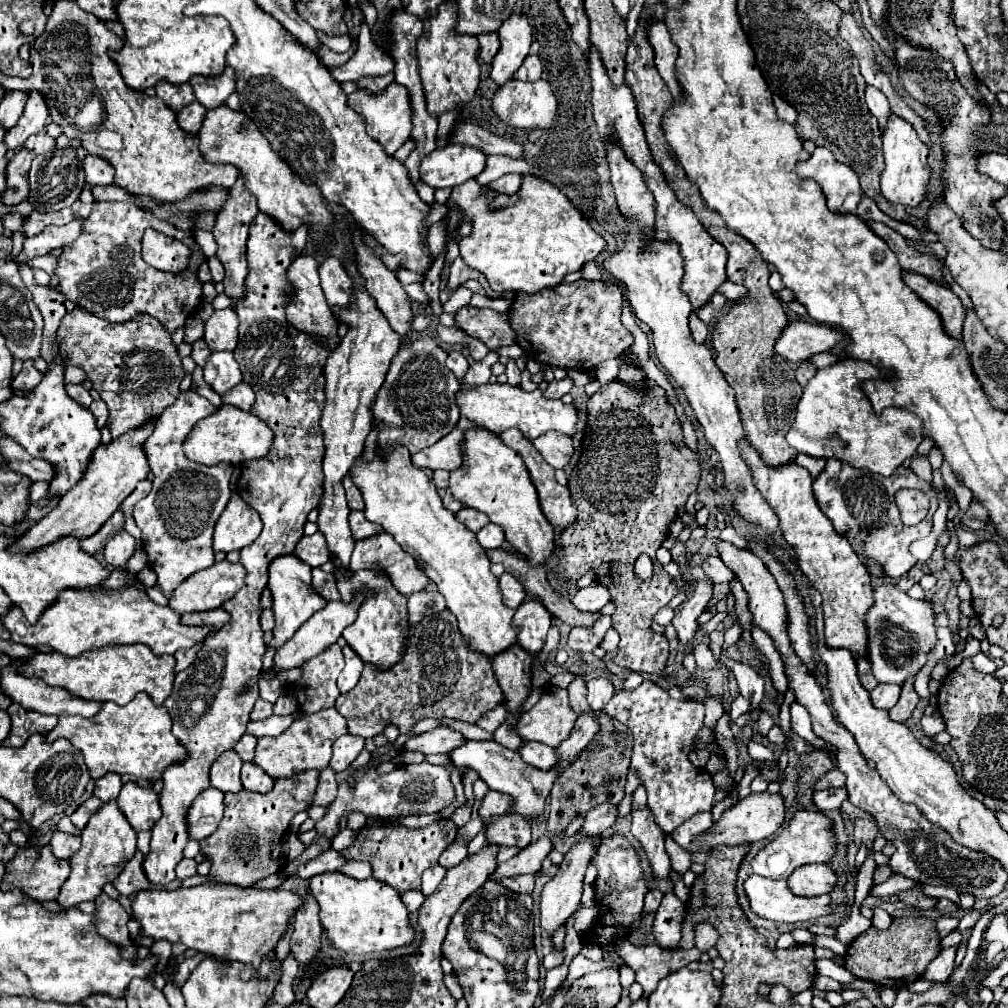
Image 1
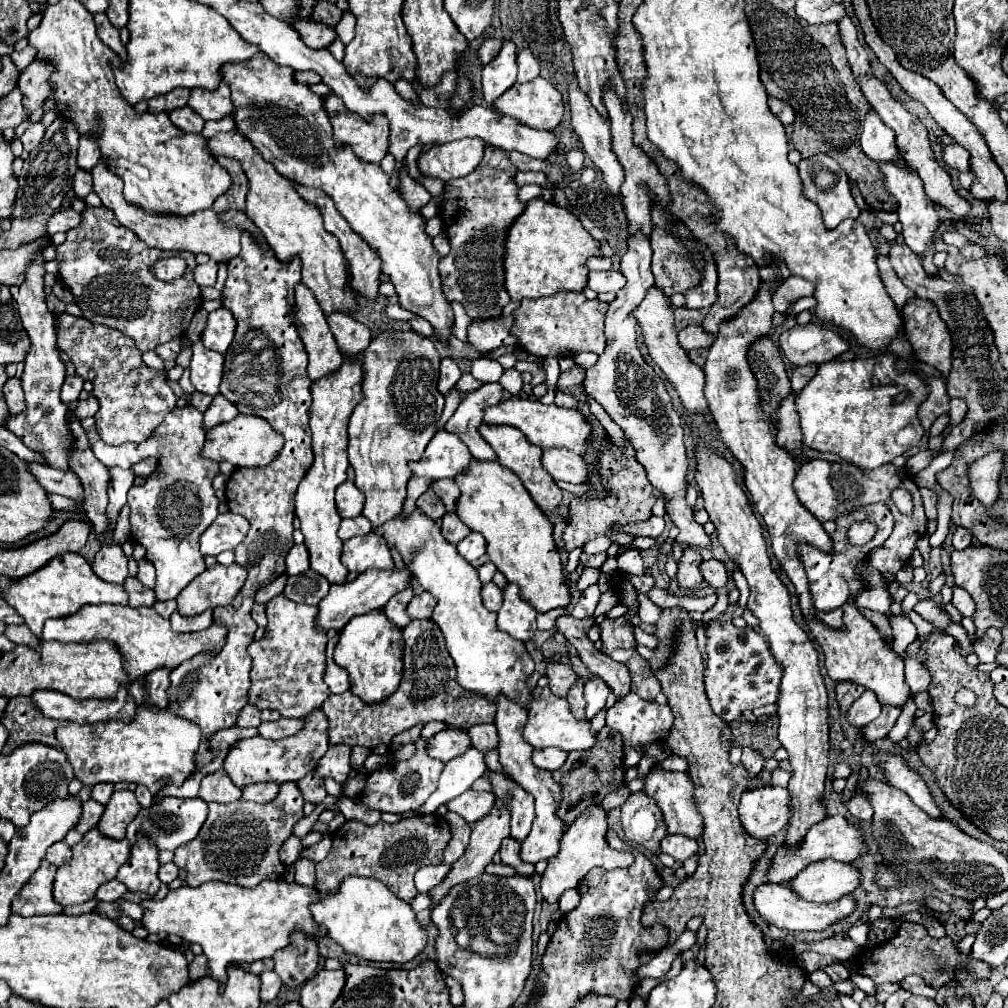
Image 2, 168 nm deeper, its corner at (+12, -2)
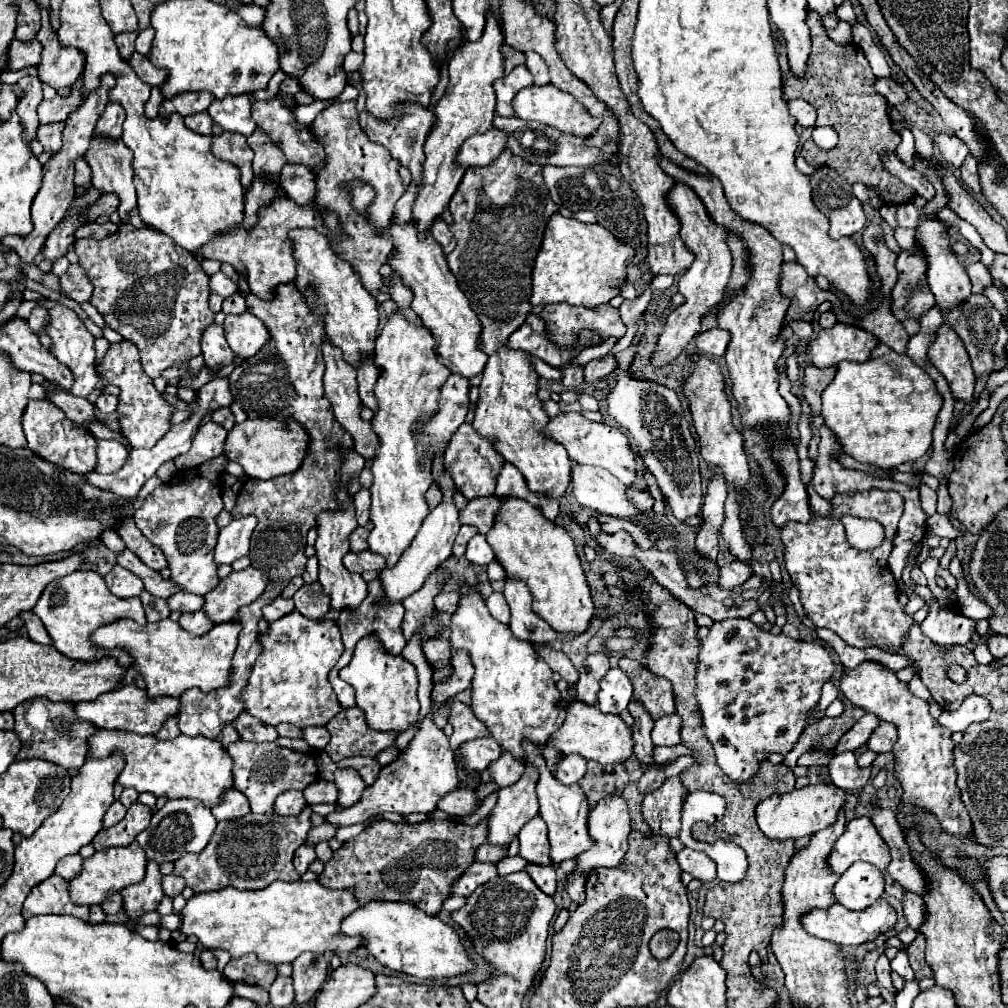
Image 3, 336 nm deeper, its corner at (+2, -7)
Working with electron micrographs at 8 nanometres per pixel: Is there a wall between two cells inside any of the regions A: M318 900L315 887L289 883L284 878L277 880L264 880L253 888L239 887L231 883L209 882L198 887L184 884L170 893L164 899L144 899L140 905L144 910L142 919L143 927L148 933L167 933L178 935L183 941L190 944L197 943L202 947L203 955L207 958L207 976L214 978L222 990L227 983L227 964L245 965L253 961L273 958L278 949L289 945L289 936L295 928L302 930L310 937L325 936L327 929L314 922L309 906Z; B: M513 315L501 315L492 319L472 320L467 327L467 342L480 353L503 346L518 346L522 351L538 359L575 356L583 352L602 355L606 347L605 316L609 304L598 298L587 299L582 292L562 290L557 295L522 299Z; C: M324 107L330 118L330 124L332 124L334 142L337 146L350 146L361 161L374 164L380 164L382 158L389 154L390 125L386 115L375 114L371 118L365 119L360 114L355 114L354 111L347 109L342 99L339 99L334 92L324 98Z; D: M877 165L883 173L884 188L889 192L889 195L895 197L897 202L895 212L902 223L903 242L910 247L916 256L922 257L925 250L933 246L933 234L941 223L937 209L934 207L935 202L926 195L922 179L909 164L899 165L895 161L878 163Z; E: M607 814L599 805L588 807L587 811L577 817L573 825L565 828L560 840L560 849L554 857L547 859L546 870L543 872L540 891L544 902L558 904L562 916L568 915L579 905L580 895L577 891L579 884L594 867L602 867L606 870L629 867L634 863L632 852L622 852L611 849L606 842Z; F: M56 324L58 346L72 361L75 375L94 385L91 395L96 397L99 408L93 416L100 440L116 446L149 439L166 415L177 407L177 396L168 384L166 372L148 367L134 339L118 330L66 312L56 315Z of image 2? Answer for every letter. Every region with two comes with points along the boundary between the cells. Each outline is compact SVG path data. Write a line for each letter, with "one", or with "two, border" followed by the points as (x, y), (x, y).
A: one
B: two, border (512, 315), (513, 322), (510, 332), (516, 339), (517, 345)
C: one
D: one
E: two, border (576, 888), (570, 887), (567, 889), (557, 900), (558, 903)
F: one

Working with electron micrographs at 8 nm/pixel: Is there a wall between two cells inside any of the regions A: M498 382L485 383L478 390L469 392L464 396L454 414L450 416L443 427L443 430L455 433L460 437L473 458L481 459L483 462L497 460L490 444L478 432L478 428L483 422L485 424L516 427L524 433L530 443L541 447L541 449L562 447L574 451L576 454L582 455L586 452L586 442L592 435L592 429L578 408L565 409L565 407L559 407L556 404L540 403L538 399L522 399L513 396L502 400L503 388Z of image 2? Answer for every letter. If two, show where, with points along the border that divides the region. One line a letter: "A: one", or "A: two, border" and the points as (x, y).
A: two, border (501, 400), (496, 404), (488, 405), (482, 411), (483, 421)

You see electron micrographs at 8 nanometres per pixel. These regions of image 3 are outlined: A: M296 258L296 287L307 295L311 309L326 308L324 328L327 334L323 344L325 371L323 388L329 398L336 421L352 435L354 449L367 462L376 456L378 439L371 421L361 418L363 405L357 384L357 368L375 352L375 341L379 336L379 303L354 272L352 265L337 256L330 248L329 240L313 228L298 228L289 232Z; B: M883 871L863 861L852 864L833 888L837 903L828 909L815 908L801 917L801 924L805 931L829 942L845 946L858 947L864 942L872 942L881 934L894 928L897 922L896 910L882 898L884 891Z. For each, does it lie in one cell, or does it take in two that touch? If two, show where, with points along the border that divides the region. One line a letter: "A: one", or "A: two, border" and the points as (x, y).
A: two, border (326, 339), (334, 344), (341, 351), (341, 357), (356, 369)
B: two, border (881, 897), (859, 910), (850, 909), (836, 903)

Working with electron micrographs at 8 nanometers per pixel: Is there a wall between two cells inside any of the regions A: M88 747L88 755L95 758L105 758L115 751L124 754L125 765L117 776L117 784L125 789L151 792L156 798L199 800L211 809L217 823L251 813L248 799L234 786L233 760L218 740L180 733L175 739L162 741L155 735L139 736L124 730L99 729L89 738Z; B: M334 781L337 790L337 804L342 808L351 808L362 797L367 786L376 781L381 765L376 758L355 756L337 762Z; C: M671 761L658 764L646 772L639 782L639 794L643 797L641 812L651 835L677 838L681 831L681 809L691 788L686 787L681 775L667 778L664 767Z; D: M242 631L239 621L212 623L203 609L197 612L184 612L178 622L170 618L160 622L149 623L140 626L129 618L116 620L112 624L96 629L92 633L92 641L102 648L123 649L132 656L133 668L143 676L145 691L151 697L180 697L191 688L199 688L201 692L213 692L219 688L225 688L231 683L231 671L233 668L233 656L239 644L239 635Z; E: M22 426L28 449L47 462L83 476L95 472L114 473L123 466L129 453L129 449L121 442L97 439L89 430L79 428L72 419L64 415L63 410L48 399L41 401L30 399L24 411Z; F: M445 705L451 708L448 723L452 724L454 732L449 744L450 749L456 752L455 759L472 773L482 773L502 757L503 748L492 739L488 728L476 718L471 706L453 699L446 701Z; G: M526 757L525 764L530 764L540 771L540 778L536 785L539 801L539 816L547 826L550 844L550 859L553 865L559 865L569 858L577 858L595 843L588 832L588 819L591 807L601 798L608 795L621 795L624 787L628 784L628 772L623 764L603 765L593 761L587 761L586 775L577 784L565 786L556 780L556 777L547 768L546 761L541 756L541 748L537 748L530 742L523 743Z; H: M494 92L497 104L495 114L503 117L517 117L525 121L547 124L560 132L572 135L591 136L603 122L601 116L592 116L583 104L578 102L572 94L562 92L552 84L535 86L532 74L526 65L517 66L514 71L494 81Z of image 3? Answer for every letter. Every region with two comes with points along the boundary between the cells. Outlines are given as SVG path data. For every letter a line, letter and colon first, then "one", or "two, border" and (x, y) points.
A: two, border (234, 787), (227, 790), (221, 796), (221, 799), (210, 808)
B: two, border (338, 769), (351, 767), (367, 785)
C: two, border (667, 779), (654, 791), (650, 791), (643, 797)
D: two, border (178, 622), (181, 628), (197, 635), (209, 630), (214, 624)
E: two, border (97, 439), (96, 455), (96, 471)
F: two, border (488, 735), (465, 741), (455, 751)
G: two, border (577, 782), (585, 793), (587, 803), (591, 806)
H: two, border (533, 85), (524, 87), (512, 99), (510, 105), (515, 116)

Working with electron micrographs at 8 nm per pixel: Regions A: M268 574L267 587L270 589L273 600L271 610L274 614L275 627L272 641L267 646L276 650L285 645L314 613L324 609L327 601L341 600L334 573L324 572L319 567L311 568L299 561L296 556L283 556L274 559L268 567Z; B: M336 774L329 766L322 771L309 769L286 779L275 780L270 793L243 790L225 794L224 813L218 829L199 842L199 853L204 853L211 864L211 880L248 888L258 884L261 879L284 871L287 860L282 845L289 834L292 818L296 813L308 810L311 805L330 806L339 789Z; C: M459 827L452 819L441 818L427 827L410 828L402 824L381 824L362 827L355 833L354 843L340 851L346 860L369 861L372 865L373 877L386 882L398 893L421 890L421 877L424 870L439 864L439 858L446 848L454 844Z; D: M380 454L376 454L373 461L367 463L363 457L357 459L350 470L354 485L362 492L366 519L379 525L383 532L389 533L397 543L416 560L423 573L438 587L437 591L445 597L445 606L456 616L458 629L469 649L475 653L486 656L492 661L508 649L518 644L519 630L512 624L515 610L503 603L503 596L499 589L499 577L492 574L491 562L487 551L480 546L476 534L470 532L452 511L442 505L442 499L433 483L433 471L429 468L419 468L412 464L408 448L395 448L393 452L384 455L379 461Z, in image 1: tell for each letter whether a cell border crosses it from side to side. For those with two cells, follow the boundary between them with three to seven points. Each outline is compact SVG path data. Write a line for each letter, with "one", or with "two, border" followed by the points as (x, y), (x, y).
A: two, border (312, 568), (310, 571), (311, 585), (326, 601)
B: two, border (319, 771), (317, 785), (311, 800), (312, 804)
C: one
D: one

